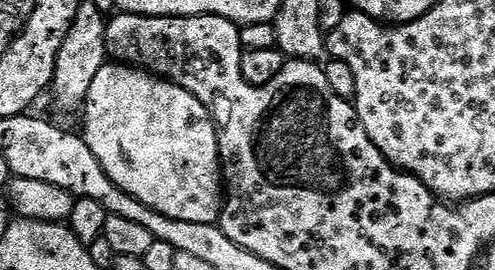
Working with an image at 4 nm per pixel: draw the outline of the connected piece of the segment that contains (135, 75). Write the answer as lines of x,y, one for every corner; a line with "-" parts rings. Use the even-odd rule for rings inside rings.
108,64
100,68
92,80
90,96
85,103
88,148
100,160
104,172
136,200
172,216
176,220
192,220
196,224
215,224
222,217
224,183
218,161
218,129
210,119
207,106
200,104
184,88
157,77
137,66

